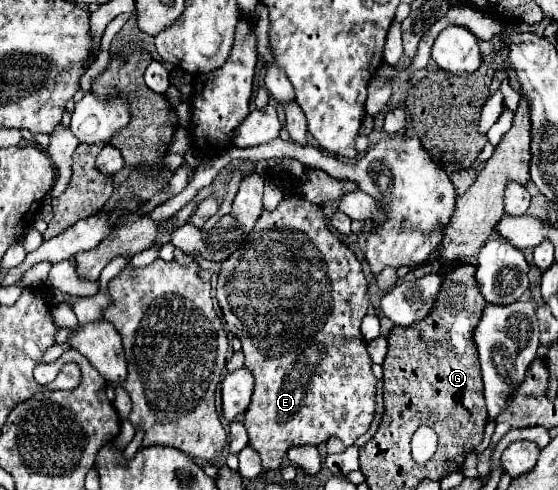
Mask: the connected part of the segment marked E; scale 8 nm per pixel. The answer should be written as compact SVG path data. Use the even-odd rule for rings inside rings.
M282 200L280 206L276 210L262 210L252 234L246 238L246 244L242 244L242 248L238 248L238 252L234 252L228 260L222 262L222 268L218 272L218 286L216 286L216 298L218 304L222 308L224 320L228 324L228 328L242 340L242 352L246 356L244 366L250 368L250 372L256 378L256 386L254 386L254 396L252 402L244 414L244 426L248 430L250 436L250 446L260 454L262 460L262 468L264 472L274 472L280 470L282 458L286 454L286 450L290 446L298 446L298 444L312 444L318 446L322 442L326 442L328 438L336 436L340 438L344 444L354 444L354 440L358 436L362 436L368 428L370 422L374 418L374 396L376 396L376 378L372 376L372 360L366 354L366 340L360 334L360 322L368 310L368 298L366 298L366 278L362 272L360 262L356 260L354 252L346 246L346 242L334 234L332 230L328 230L326 226L326 216L322 210L314 212L314 204L308 200Z

